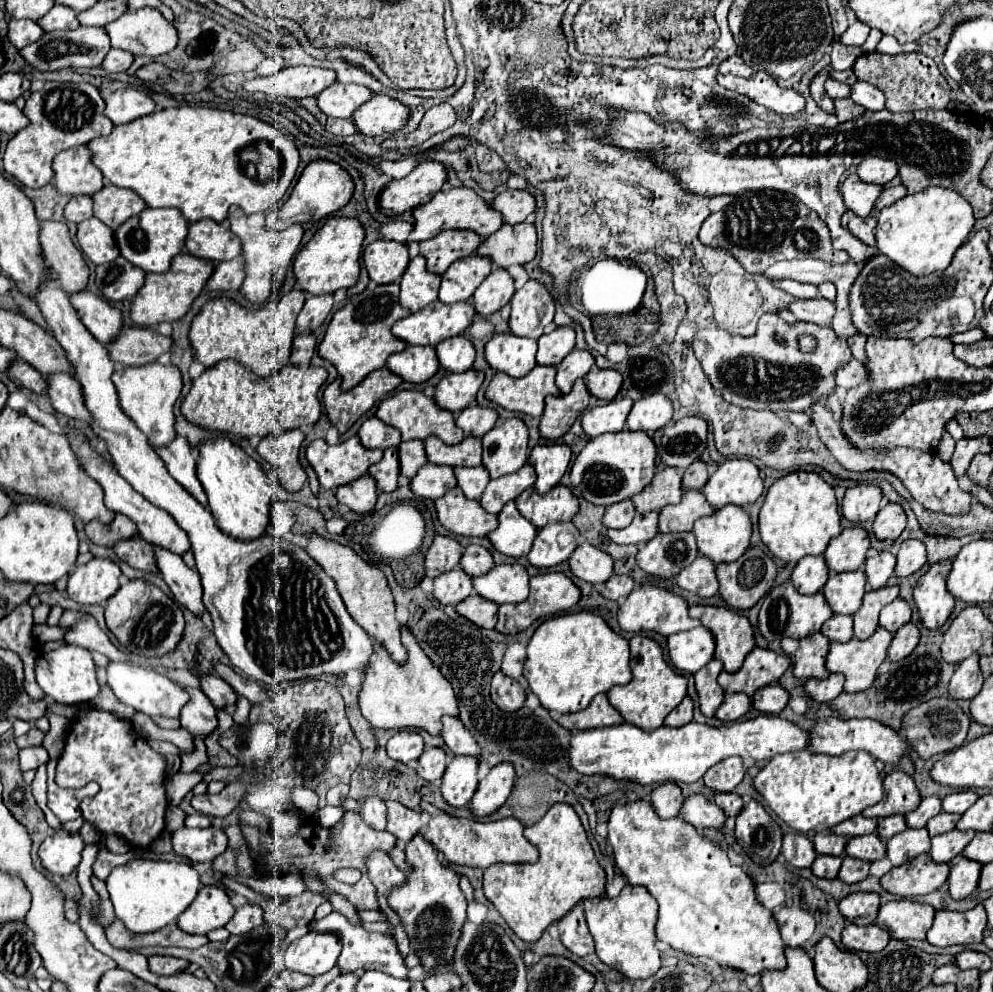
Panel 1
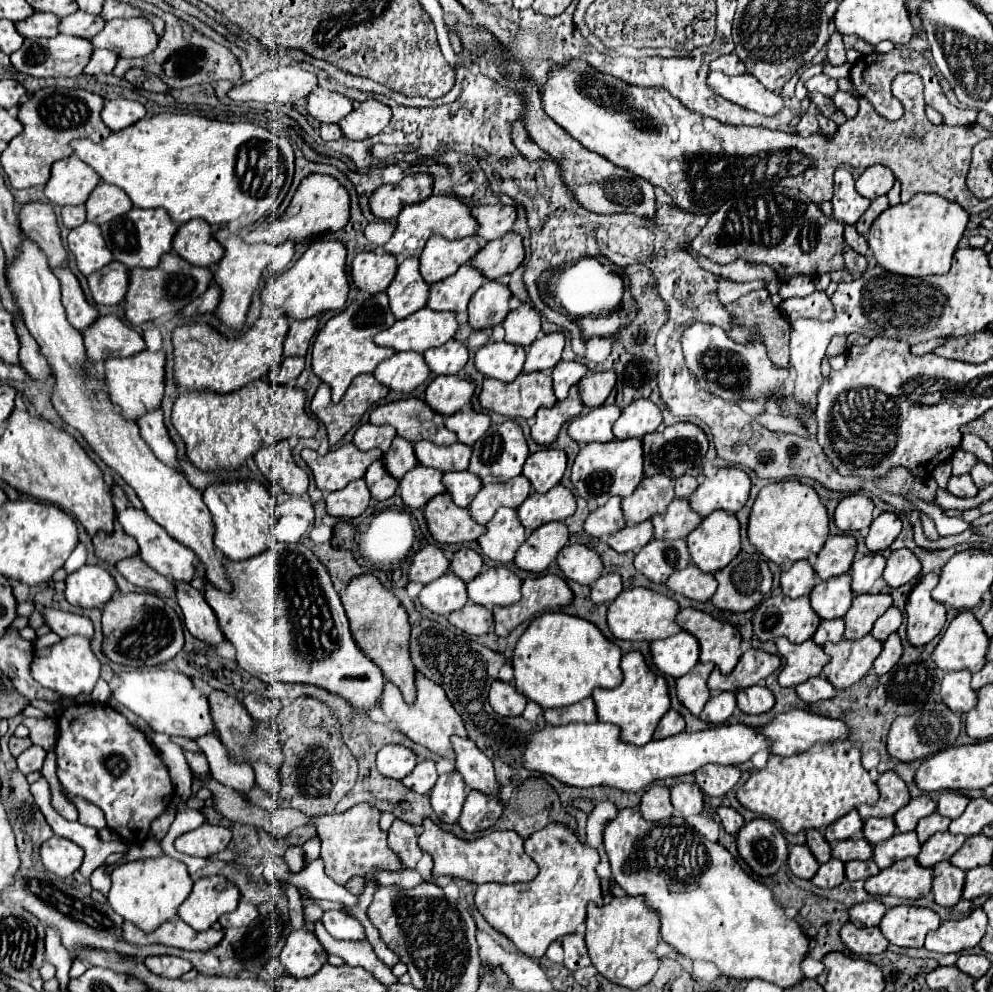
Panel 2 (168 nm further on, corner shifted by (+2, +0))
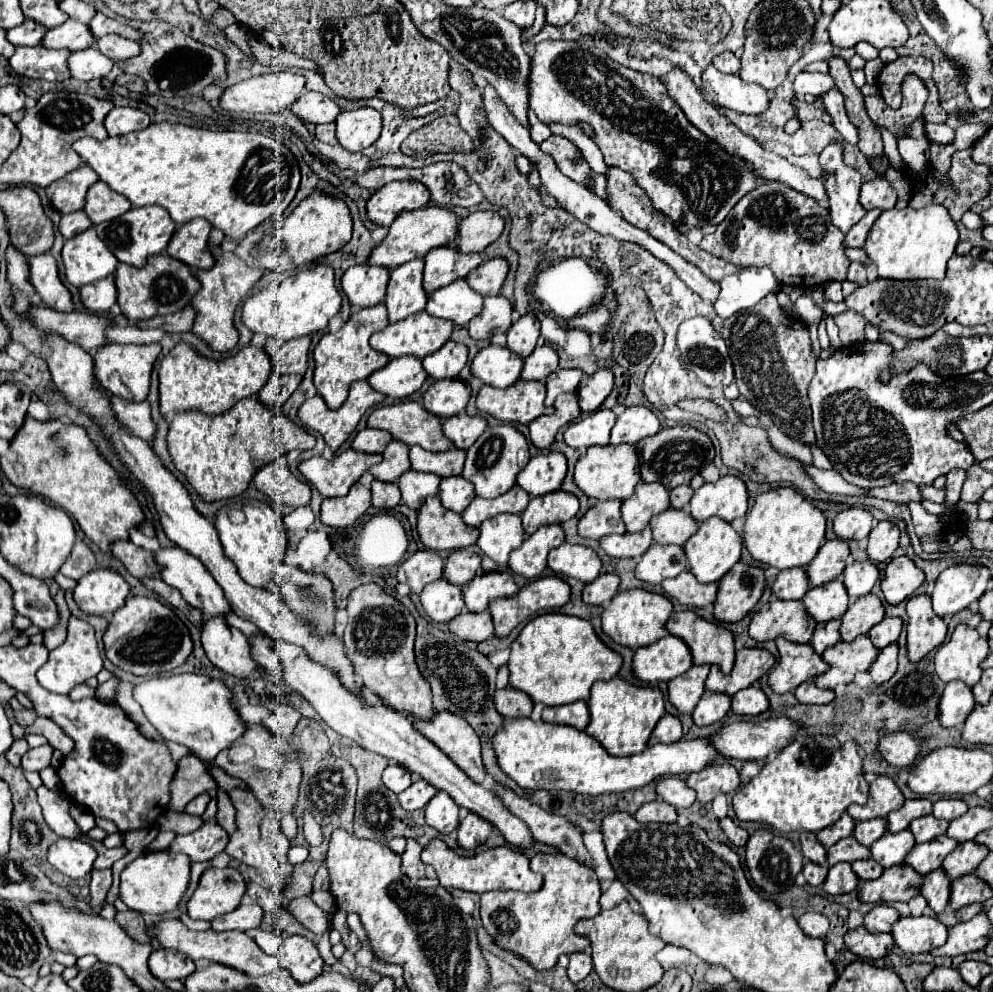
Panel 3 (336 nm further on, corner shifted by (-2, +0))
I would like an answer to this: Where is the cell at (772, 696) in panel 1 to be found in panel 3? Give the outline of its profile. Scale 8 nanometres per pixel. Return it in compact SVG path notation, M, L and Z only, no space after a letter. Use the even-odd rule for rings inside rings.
M749 686L745 690L739 690L733 696L731 710L735 714L743 714L743 716L757 716L757 714L765 712L769 706L771 706L769 698L763 694L763 690L755 688L755 686Z

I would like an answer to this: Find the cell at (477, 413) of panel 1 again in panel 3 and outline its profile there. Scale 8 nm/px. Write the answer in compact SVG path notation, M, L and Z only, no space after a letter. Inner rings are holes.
M465 412L445 418L443 432L445 436L461 450L467 450L475 440L485 432L487 420L483 416L467 416Z

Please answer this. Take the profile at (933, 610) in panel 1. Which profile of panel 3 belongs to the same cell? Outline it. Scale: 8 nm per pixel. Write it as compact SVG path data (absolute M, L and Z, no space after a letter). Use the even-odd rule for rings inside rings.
M919 594L907 602L907 650L911 662L919 662L947 636L947 622L931 608L931 596Z

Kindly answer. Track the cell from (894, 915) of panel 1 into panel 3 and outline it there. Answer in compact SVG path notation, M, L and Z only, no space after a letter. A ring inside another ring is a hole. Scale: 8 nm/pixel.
M907 916L899 918L891 930L895 944L909 954L929 952L943 946L947 940L947 928L931 916Z

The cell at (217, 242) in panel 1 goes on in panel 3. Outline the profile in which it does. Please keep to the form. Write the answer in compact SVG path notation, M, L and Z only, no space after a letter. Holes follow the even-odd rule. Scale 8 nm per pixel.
M195 218L183 226L179 226L167 246L169 256L185 262L195 268L211 268L215 264L213 254L209 252L207 238L211 232L211 224L205 218Z

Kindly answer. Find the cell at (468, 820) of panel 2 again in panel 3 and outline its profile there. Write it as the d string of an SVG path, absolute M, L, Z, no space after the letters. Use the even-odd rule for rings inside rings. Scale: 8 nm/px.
M467 812L465 818L459 824L459 834L457 834L457 842L463 848L475 848L479 844L483 844L489 834L493 832L493 826L489 822L483 822L479 818L479 814L471 814Z

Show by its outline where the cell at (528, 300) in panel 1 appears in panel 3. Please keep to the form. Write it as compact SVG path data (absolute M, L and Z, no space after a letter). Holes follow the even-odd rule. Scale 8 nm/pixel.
M525 314L507 330L507 348L519 356L529 356L539 338L539 320L535 314Z

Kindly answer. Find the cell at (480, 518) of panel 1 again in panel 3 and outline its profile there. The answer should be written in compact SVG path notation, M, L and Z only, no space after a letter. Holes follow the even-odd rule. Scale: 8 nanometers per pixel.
M427 498L419 508L417 518L419 538L425 548L431 550L459 550L473 546L479 538L479 530L467 526L461 514L447 510L439 498Z

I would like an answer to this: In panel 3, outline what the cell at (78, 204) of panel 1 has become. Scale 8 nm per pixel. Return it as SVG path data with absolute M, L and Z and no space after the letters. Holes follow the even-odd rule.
M77 210L77 212L71 212L71 214L65 214L61 218L61 224L59 224L59 232L65 236L65 238L71 238L75 234L81 234L83 230L87 230L91 224L91 220L87 218L87 214L83 210Z

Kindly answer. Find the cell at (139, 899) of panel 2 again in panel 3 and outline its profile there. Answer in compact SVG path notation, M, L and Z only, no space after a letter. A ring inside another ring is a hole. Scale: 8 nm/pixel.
M171 850L147 852L133 860L131 864L127 864L125 870L121 872L119 896L131 910L137 910L141 914L173 912L189 886L189 864L191 860L185 854L177 854Z

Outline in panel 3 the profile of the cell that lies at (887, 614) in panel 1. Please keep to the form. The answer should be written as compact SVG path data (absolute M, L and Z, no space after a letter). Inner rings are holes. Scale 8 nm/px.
M897 616L883 618L877 626L873 626L869 630L869 638L877 648L885 648L891 642L897 642L897 638L901 634L901 628L903 628L903 620L901 618L897 618Z

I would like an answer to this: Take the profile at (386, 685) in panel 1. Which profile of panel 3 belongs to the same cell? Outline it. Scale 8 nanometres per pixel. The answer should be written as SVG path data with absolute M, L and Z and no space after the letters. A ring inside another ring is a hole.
M433 714L429 720L413 718L413 726L425 734L439 750L443 750L471 780L483 782L485 768L481 762L479 736L463 718L455 714Z

